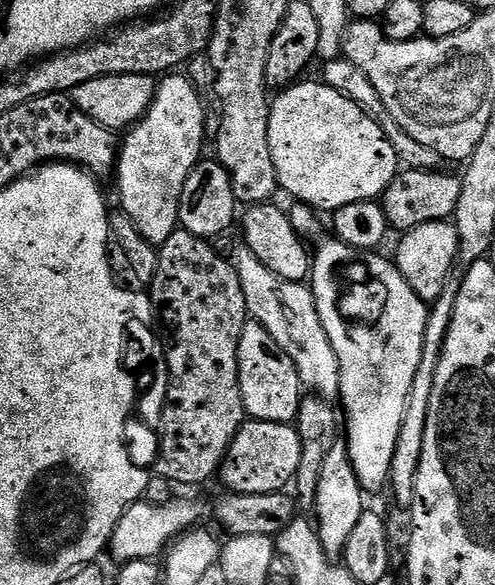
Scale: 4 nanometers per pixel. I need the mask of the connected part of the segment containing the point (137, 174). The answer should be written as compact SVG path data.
M171 73L158 80L155 96L142 119L122 136L117 164L117 180L119 179L118 206L137 225L137 233L145 237L156 249L163 246L169 237L173 237L179 226L179 202L181 189L185 189L185 181L192 169L201 161L204 127L209 111L203 108L203 95L200 94L191 80L183 73Z

